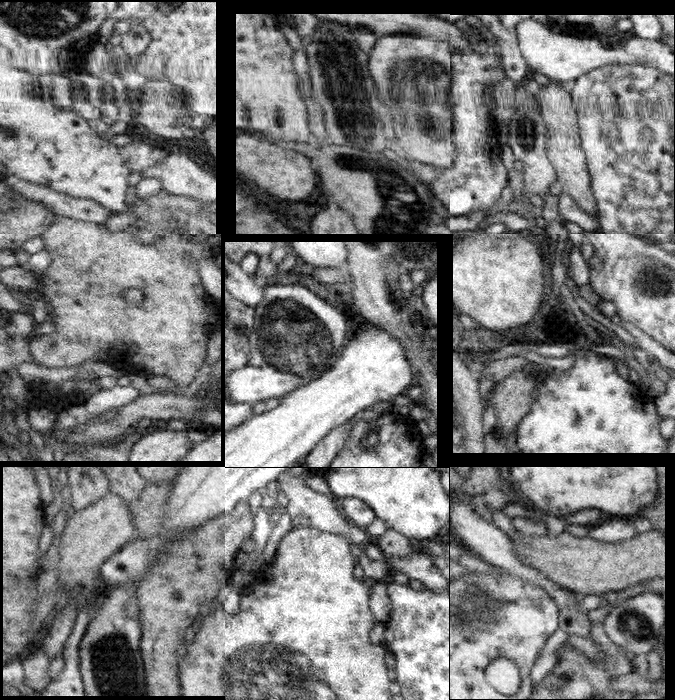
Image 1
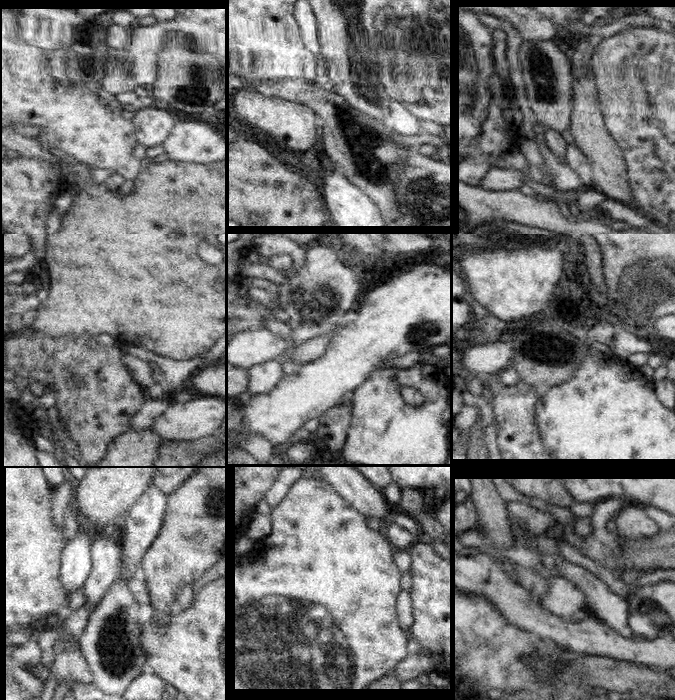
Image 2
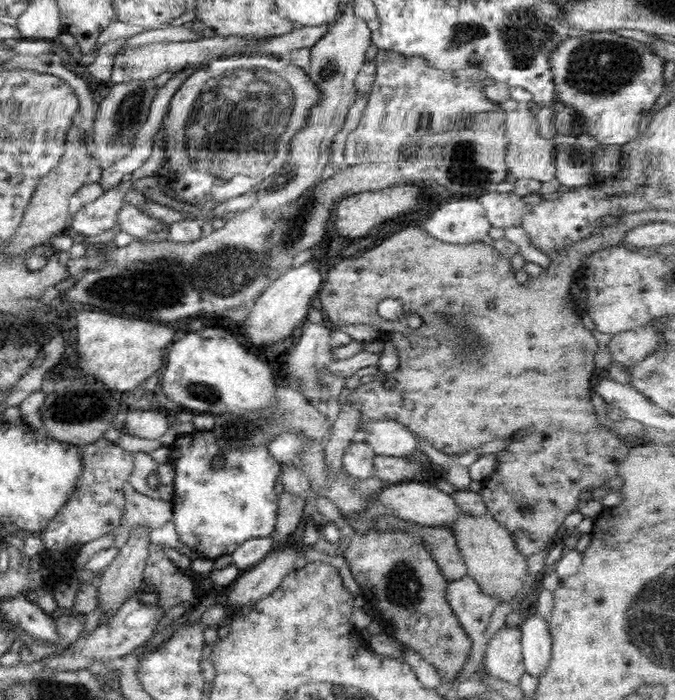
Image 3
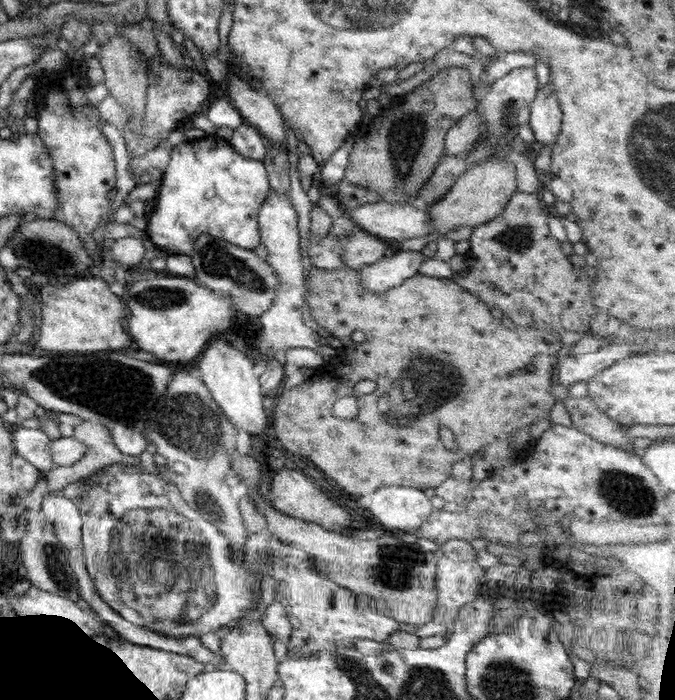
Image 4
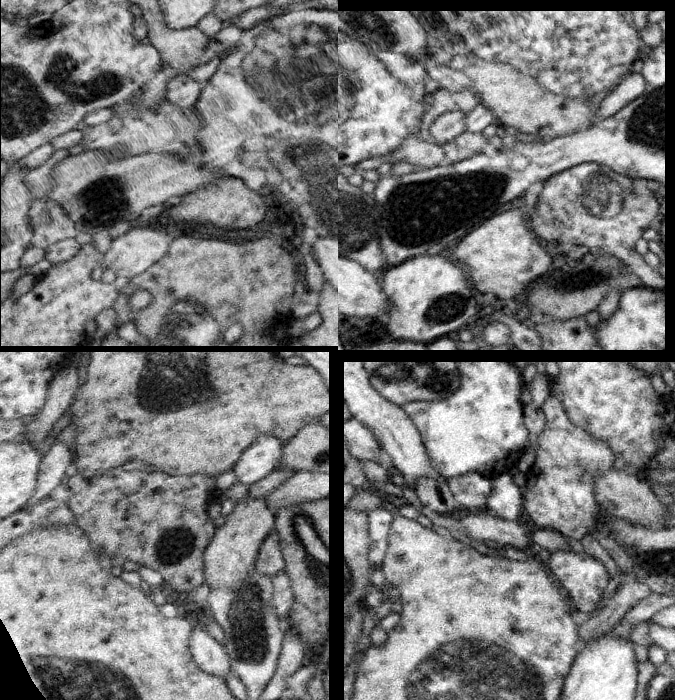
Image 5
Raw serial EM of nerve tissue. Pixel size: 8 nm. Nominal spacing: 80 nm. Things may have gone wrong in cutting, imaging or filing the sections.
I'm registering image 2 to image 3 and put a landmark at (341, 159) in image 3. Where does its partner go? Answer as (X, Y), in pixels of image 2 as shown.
(320, 76)

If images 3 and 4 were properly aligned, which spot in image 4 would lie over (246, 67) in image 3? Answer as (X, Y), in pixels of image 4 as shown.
(162, 622)

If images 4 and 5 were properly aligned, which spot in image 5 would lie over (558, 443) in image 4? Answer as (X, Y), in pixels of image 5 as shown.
(28, 397)

